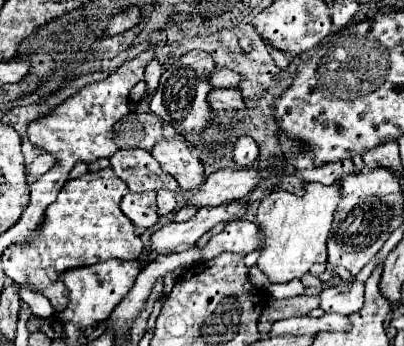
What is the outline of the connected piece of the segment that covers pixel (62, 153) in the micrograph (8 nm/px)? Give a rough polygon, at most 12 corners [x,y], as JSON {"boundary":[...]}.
{"boundary":[[153,50],[27,128],[57,166],[31,196],[57,196],[77,162],[115,154],[115,122]]}

